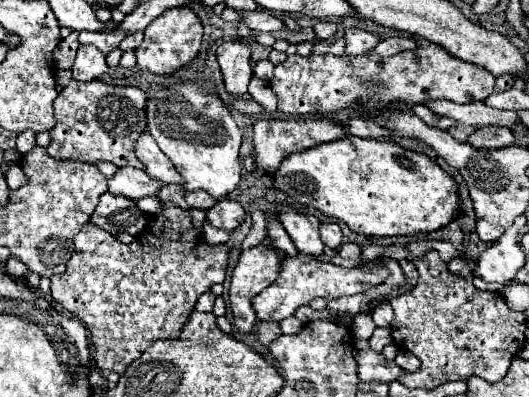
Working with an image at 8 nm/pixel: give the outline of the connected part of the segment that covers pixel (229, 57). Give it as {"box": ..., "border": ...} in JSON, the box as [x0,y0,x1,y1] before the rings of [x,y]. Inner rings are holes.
{"box":[217,40,253,94],"border":[[[241,40],[223,42],[217,48],[217,60],[225,78],[225,88],[231,94],[245,94],[249,80],[253,76],[251,70],[251,48]]]}

